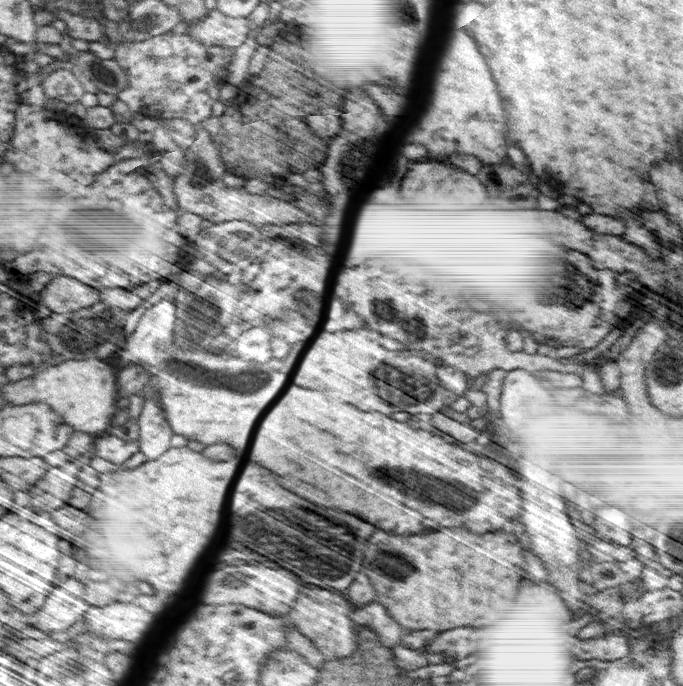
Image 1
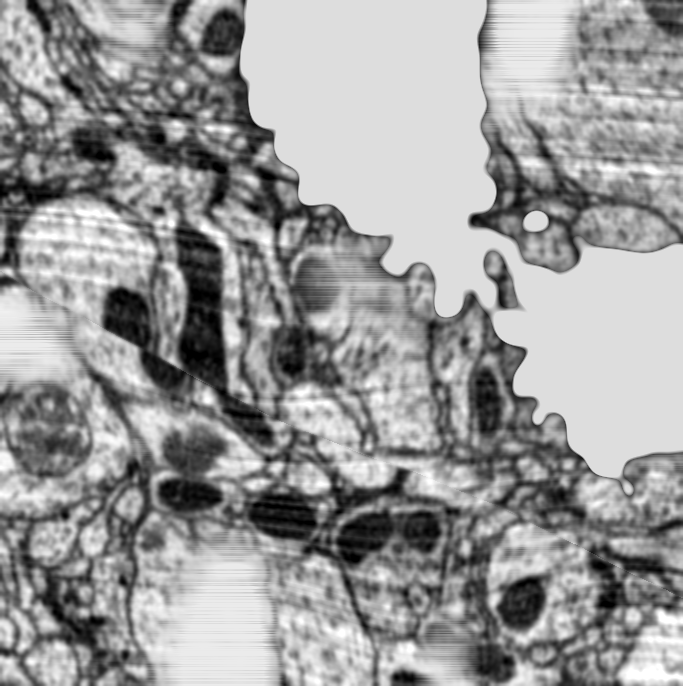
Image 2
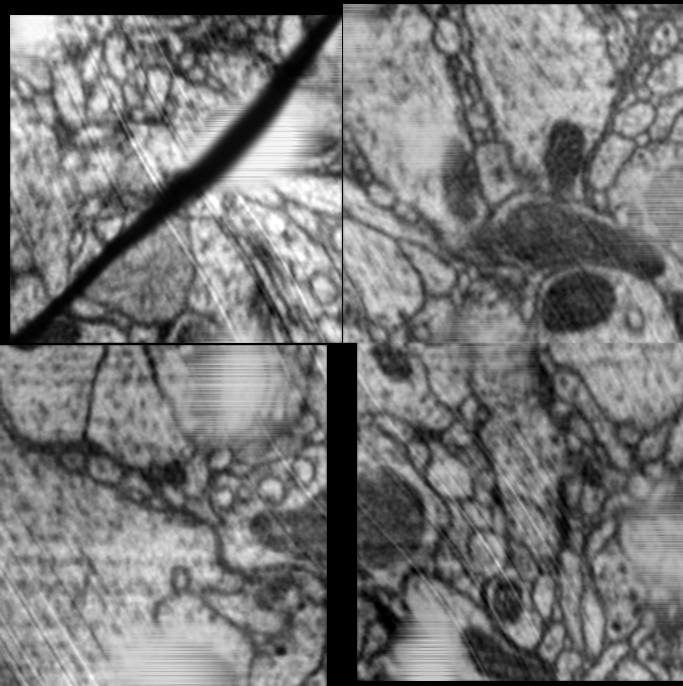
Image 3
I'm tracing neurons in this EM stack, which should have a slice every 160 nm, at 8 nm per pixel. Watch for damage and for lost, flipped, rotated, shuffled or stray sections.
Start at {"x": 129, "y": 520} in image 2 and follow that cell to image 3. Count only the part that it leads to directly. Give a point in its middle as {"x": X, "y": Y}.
{"x": 616, "y": 148}

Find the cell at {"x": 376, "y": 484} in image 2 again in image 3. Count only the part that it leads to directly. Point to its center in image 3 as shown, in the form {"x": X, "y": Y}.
{"x": 389, "y": 285}

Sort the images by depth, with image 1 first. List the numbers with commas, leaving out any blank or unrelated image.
1, 3, 2

